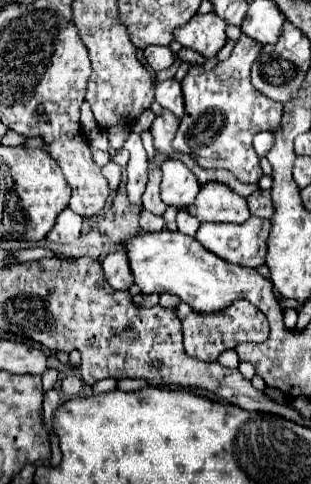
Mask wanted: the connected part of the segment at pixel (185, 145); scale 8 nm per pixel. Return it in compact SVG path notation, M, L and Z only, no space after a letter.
M240 35L240 39L236 41L236 45L232 49L232 55L226 61L218 61L214 69L208 71L202 65L196 65L196 63L190 65L186 77L182 79L182 93L184 93L186 113L184 113L184 117L180 121L180 127L178 127L178 133L176 133L174 141L172 141L172 147L176 151L188 153L204 169L228 169L242 183L258 183L260 181L260 177L262 177L260 157L252 147L252 139L260 131L278 129L280 119L282 119L282 107L284 107L282 103L272 101L266 95L258 93L250 83L250 67L256 61L260 49L262 49L262 43L254 41L248 35Z

